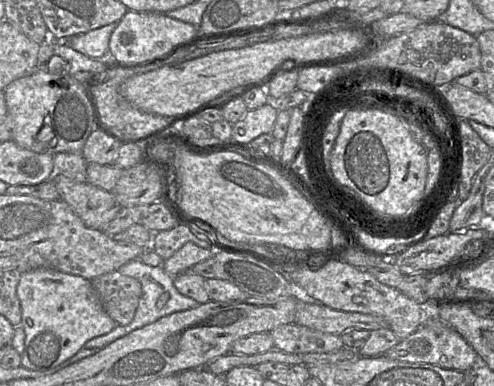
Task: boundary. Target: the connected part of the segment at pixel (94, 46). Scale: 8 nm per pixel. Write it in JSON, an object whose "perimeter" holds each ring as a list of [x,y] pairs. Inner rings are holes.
{"perimeter":[[[112,23],[69,39],[55,39],[93,59],[110,59],[109,40],[118,23]]]}

